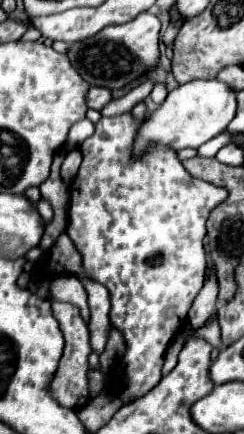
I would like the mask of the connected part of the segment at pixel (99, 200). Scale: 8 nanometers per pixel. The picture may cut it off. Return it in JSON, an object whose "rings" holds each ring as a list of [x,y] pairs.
{"rings":[[[130,113],[102,117],[96,123],[94,135],[80,145],[82,165],[72,181],[66,227],[66,235],[82,257],[86,275],[110,291],[110,321],[126,341],[126,351],[118,367],[110,373],[112,381],[122,383],[120,391],[116,391],[122,405],[134,403],[160,383],[166,347],[180,331],[182,321],[186,321],[188,309],[204,283],[206,251],[202,241],[206,235],[206,219],[228,197],[224,187],[192,177],[174,151],[152,149],[148,155],[132,161],[130,147],[138,125]]]}

